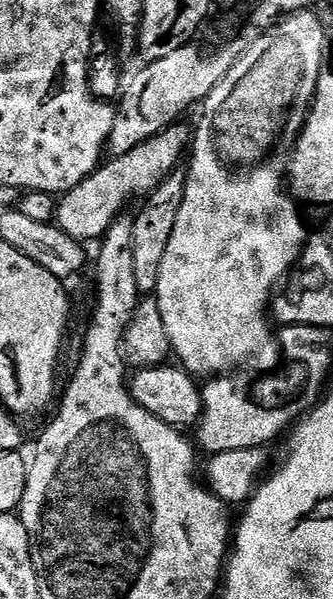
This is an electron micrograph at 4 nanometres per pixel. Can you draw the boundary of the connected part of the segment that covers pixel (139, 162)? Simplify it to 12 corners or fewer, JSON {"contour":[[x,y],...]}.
{"contour":[[174,122],[108,158],[57,203],[57,226],[102,240],[130,199],[176,174],[193,143]]}

